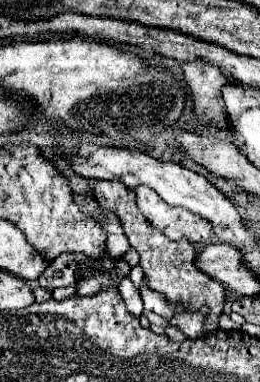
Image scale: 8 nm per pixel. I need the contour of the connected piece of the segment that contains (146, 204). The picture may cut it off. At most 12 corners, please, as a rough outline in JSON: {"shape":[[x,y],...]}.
{"shape":[[137,186],[137,206],[169,240],[207,242],[211,224]]}

